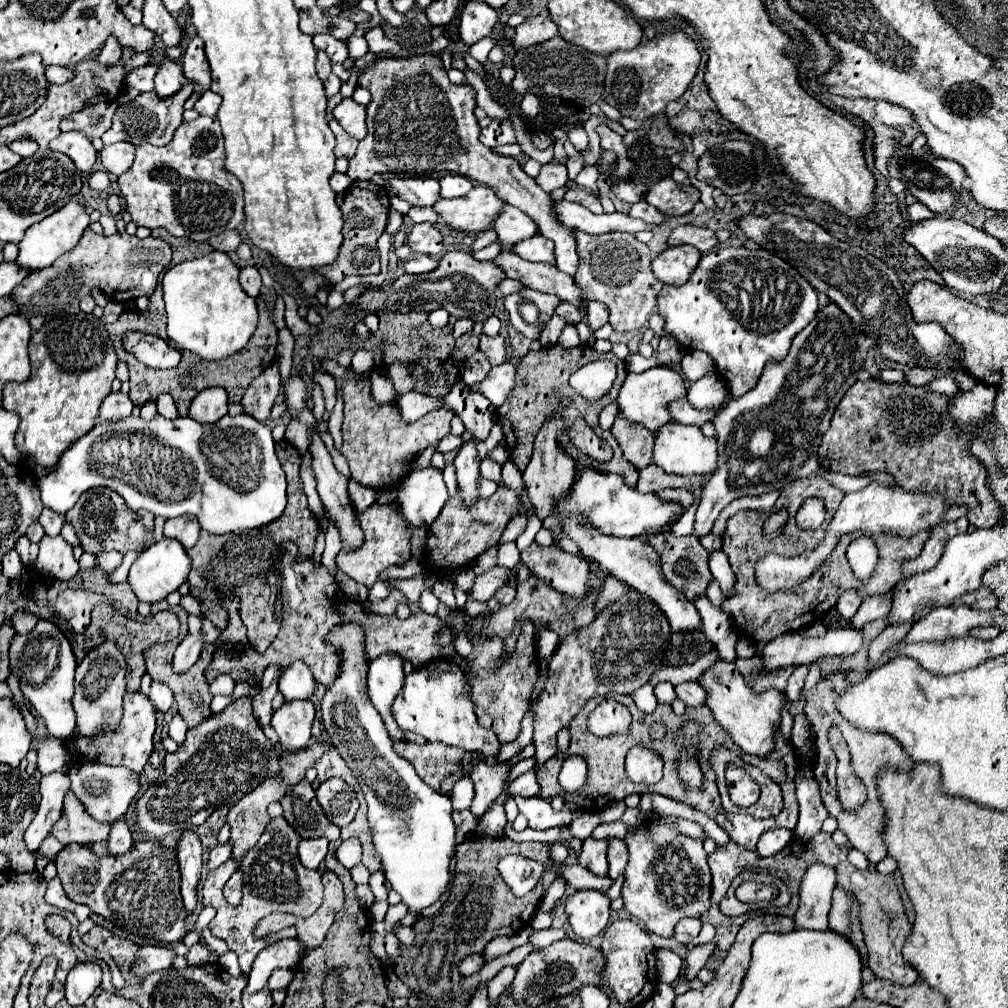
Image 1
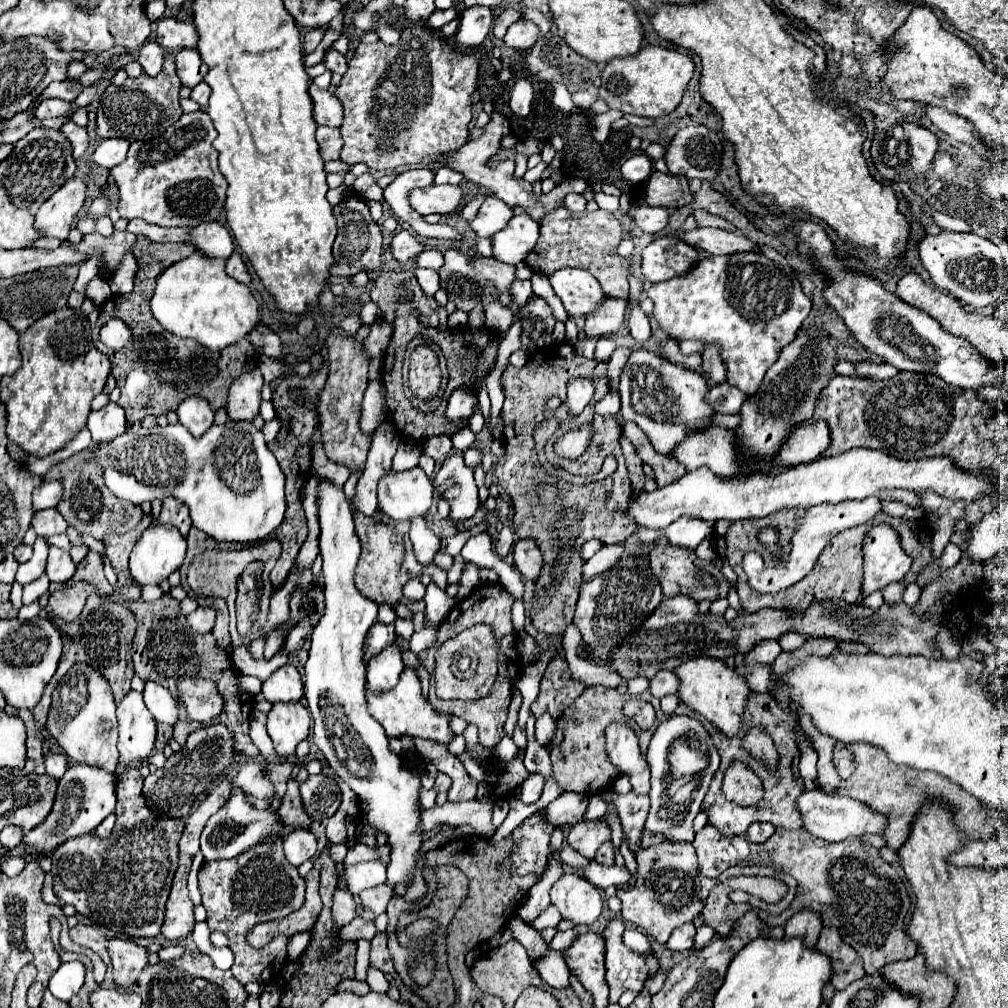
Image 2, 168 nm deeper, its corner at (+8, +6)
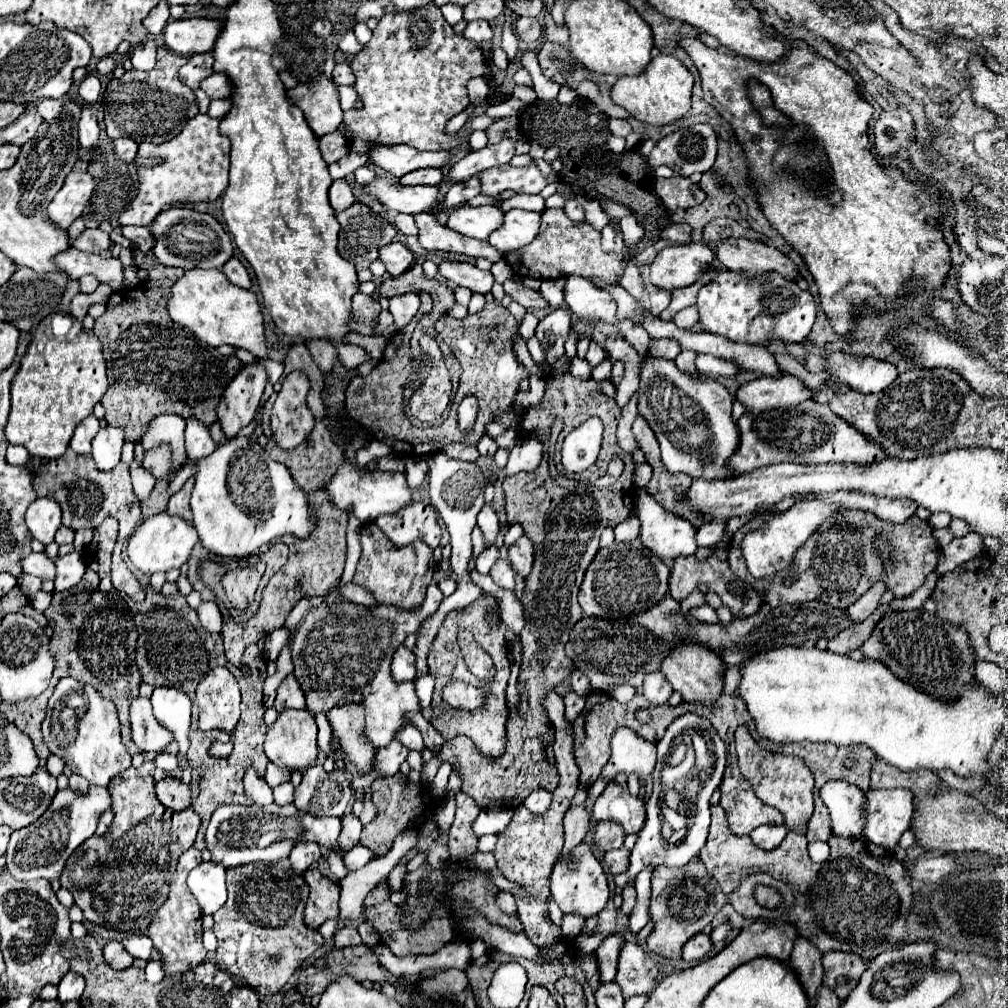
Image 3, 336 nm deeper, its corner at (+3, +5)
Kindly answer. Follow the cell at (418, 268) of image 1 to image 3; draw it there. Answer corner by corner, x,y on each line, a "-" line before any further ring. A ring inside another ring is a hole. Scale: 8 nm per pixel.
441,263
439,265
439,273
453,285
459,285
459,287
467,287
471,289
473,293
489,293
491,287
493,287
493,275
491,271
481,271
477,269
475,265
471,263

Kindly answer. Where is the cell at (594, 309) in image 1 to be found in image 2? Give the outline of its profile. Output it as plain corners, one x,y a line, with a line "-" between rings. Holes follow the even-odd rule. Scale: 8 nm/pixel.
604,300
596,310
586,316
586,336
610,336
616,334
623,324
626,313
626,302
622,300

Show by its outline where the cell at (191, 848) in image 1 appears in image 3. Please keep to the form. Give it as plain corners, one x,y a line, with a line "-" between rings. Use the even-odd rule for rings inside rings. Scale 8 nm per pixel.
195,847
187,849
179,857
177,871
175,871
175,875
173,875
173,879
169,883
169,895
167,895
165,903
157,909
153,919
149,921
147,937
153,941
153,947
161,955
165,977
175,977
175,975
183,975
183,973
191,971
193,967
203,963
205,955
207,955
207,951
205,951
205,947
201,943
201,933
203,933
201,909
199,909
199,903
195,901
195,897
191,895
187,883
185,883
189,871
193,867
197,867
199,863
201,863
201,851
197,851

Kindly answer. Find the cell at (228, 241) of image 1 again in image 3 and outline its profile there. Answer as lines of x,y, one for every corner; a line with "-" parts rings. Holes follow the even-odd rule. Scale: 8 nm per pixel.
123,227
123,235
125,235
141,253
151,251
153,239
151,239
147,227

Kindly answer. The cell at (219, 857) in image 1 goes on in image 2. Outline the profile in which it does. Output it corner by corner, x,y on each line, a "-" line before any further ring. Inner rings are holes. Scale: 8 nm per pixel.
232,790
232,796
228,798
226,806
220,808
220,812
216,812
216,816
212,816
208,820
208,826
202,832
200,838
200,846
202,846
202,854
204,858
210,860
222,860
222,858
234,858
240,856
248,846
254,846
256,842
260,842
260,838
266,836
276,836
276,834
290,834
294,828
286,826
284,822
280,822
280,818
272,812
272,810
252,810
248,806
248,802
242,798
240,790

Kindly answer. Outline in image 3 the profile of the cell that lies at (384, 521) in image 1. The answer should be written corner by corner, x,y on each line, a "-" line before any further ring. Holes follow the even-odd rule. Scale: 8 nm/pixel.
363,525
361,529
361,559
357,563
357,571
353,577
353,583
359,587
365,587
373,593
377,603
393,603
401,609
411,609
423,603
425,599
425,589
433,579
437,563
433,561
433,549
427,547
425,543
417,541
411,547
405,549
395,549
389,539
385,539
383,531
375,525

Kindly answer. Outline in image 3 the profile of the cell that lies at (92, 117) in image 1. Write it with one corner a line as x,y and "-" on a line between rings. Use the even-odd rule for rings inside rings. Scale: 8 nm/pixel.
41,99
41,101
37,103
37,111
39,111
39,115
41,115
45,121
53,119
53,117
57,115
57,111
61,111
61,107
63,107
61,99

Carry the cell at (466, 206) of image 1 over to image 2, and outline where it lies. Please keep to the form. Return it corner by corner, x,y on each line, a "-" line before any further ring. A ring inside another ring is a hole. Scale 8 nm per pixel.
428,186
424,190
414,190
412,192
412,208
420,212
422,216
426,214
454,214
460,210
460,206
466,202
466,194
462,192
460,186

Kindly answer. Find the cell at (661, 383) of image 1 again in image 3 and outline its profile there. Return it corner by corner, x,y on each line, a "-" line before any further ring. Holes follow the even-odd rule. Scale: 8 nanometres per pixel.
649,357
641,369
641,387
639,387
639,413
653,427
661,443
661,459
671,473
685,473
693,479
717,479
719,471
727,471
727,461
739,447
739,429
731,419
731,393
715,379
691,379
681,373
673,361

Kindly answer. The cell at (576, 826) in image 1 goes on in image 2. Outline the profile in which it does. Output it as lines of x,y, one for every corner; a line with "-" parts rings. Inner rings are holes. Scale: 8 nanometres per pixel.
592,796
592,802
588,804
588,810
584,814
584,820
598,820
598,818
604,818
606,814
606,802
600,798
600,796

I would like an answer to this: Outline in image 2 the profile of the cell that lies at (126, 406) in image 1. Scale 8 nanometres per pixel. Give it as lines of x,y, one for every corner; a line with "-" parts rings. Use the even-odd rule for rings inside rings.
110,402
100,410
92,410
88,418
88,430
92,432
92,440
96,442
110,442
120,432
126,430
126,414
118,402

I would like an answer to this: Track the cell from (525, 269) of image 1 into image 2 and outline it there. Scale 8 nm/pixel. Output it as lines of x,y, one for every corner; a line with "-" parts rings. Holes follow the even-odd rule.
564,268
548,278
570,316
586,316
604,300
600,284
586,270

